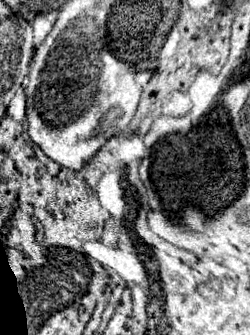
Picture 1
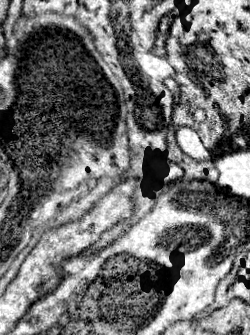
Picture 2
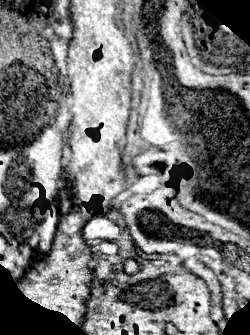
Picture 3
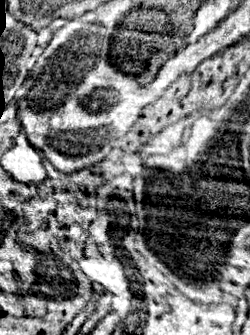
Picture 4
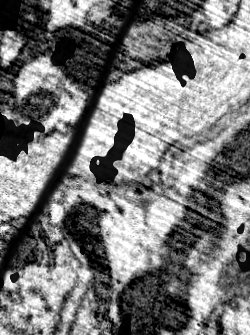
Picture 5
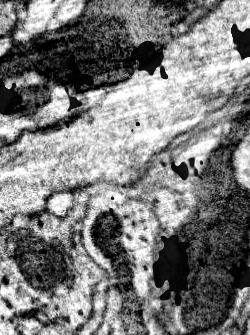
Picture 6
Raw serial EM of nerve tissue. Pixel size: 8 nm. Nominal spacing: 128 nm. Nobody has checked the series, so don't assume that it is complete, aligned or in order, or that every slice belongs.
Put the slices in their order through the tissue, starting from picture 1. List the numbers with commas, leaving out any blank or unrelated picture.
1, 4, 2, 3, 6, 5

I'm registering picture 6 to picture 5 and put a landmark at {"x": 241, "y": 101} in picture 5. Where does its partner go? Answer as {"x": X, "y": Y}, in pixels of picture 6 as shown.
{"x": 243, "y": 91}

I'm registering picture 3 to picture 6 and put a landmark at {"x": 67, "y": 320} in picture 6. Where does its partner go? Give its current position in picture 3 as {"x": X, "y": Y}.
{"x": 202, "y": 311}

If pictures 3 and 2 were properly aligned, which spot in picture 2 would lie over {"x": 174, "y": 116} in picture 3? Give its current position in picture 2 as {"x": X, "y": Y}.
{"x": 54, "y": 159}

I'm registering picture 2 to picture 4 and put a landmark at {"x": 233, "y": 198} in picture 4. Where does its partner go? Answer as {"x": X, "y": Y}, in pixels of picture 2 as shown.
{"x": 27, "y": 144}

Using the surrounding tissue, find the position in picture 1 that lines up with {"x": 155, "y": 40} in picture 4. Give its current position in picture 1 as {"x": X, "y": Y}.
{"x": 145, "y": 27}

